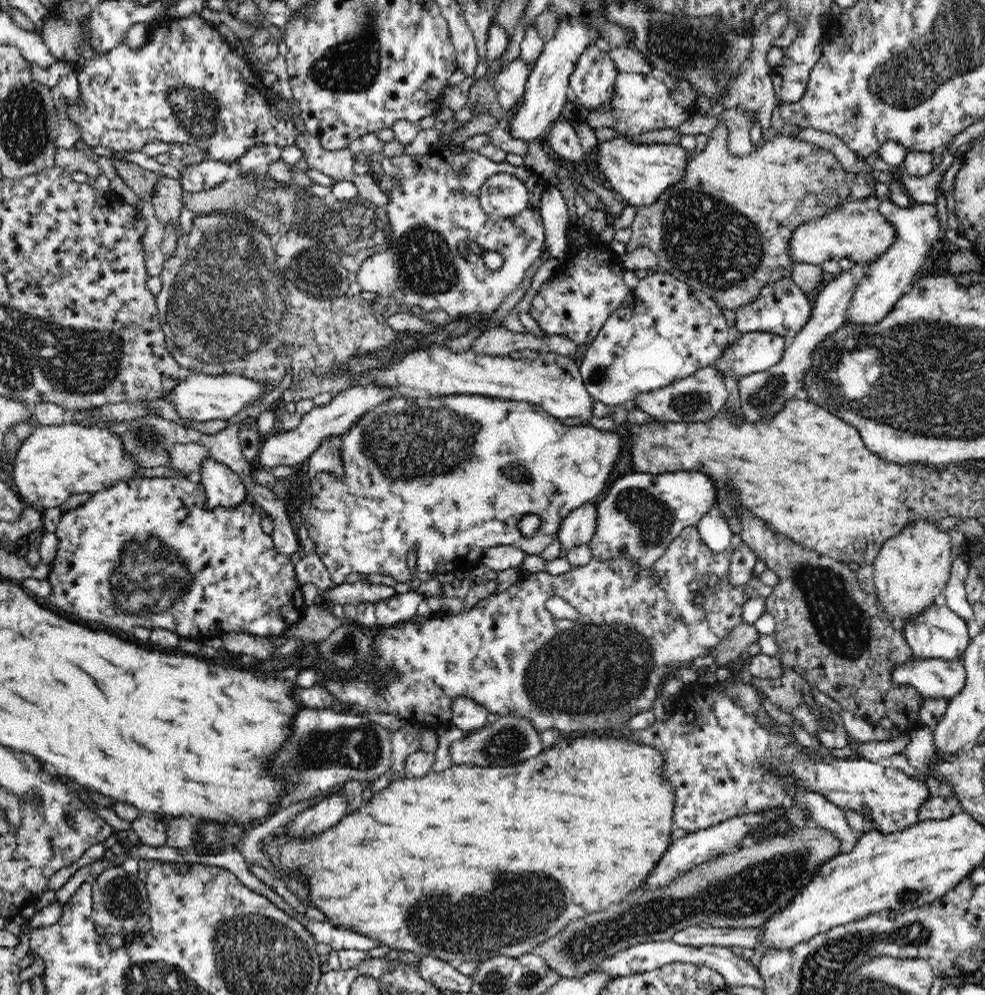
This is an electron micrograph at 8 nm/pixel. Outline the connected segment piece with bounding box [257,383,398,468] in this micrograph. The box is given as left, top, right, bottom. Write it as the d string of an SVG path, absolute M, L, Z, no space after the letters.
M371 383L349 387L333 395L328 404L315 406L305 414L296 428L287 431L279 430L278 433L264 437L259 446L257 464L265 468L275 468L280 465L295 466L304 462L321 445L322 439L327 439L329 436L341 438L367 410L372 410L394 395L398 396L397 388L382 388Z

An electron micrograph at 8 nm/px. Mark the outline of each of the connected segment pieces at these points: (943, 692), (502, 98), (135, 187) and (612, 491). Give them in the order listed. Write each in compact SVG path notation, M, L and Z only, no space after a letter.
M914 657L893 668L892 679L896 685L910 685L923 698L946 701L954 699L966 688L966 669L963 661L922 659Z
M518 57L504 65L492 79L496 98L506 110L516 110L520 106L531 67Z
M116 161L113 166L115 173L126 182L136 196L146 201L152 198L155 182L163 177L130 161Z
M682 470L676 472L658 473L658 476L646 472L635 472L622 475L608 488L606 496L596 505L597 519L594 534L587 549L592 549L594 560L612 560L627 556L636 563L641 570L652 566L661 556L664 556L668 545L680 536L683 528L692 527L704 515L717 510L718 489L714 481L710 481L705 472L696 470Z

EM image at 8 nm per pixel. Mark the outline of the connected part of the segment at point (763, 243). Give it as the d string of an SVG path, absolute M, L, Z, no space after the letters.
M723 122L714 127L712 132L708 134L704 149L700 150L700 152L695 150L695 152L689 154L685 177L680 182L677 182L676 185L669 186L669 189L659 196L656 203L636 208L636 218L634 218L634 222L632 222L630 227L632 229L632 238L626 244L626 251L630 253L634 252L636 248L648 248L656 255L657 270L674 276L674 278L688 284L694 290L705 292L718 305L736 312L736 310L744 307L745 304L752 303L754 299L757 299L757 296L761 294L762 288L766 288L772 282L778 282L782 278L791 278L792 264L796 264L796 260L793 260L793 256L790 256L790 252L793 251L792 246L790 246L790 240L793 239L794 232L802 224L810 224L810 220L826 216L826 212L844 208L848 204L847 200L850 198L850 190L848 190L848 182L844 182L846 180L846 170L840 166L840 162L828 150L816 148L816 146L812 146L812 143L808 144L808 142L804 142L804 140L798 139L798 137L790 137L786 134L771 134L769 142L765 146L757 148L744 156L734 156L734 154L728 151L728 136L728 127Z

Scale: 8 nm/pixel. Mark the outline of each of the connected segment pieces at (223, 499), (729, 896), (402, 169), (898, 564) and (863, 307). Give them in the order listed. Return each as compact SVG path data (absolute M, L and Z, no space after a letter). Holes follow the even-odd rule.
M213 456L201 464L201 486L211 506L237 507L246 498L246 486L241 476Z
M815 825L804 830L798 844L796 844L796 831L786 836L765 838L758 843L742 846L733 852L720 854L710 861L698 864L688 872L682 873L682 878L676 880L674 888L670 888L670 884L667 884L659 890L634 892L627 896L626 900L610 905L603 911L573 920L566 925L566 928L541 944L539 955L560 977L580 978L598 968L604 960L608 960L618 951L624 951L625 948L640 943L670 941L674 932L687 926L698 925L700 922L706 922L716 928L750 928L750 926L759 928L762 923L770 920L781 911L782 907L788 907L788 904L801 894L817 874L821 864L840 853L840 839L830 830Z
M460 148L457 154L444 154L444 152L438 152L438 154L434 154L434 156L430 156L429 153L426 154L416 154L409 156L408 154L403 154L399 157L385 157L381 161L381 166L383 170L383 174L387 174L388 176L392 176L395 180L395 185L391 188L391 191L388 194L389 202L386 206L386 213L388 213L388 223L390 226L387 230L389 233L389 237L387 238L388 248L384 252L378 252L378 254L374 254L371 257L366 258L363 261L362 266L360 266L360 270L357 272L357 282L358 285L362 288L364 292L376 292L378 296L377 305L378 306L387 306L389 304L389 294L392 300L398 300L400 304L406 304L406 306L421 306L424 310L428 312L432 312L434 309L444 310L450 316L450 318L454 318L454 316L482 316L482 312L494 312L494 310L498 310L498 306L502 304L502 300L510 294L510 292L514 292L516 288L524 280L524 276L526 271L534 262L536 262L536 258L540 256L541 252L544 251L544 242L546 242L546 229L544 229L544 221L542 221L542 214L540 213L540 194L542 194L542 186L538 184L538 180L536 178L530 178L530 176L536 176L534 171L526 170L526 166L523 164L520 166L514 166L510 163L506 162L492 162L492 160L480 155L478 151L470 151ZM504 173L510 174L516 178L519 178L526 188L528 189L528 202L529 206L526 210L523 210L521 214L518 216L514 216L513 218L492 218L488 217L484 210L482 210L482 206L480 206L479 202L479 192L480 187L484 184L485 180L488 180L489 176L493 174ZM487 252L497 252L502 255L504 258L503 266L498 268L498 270L489 270L482 259Z
M926 519L910 523L901 534L888 540L877 558L873 562L873 579L875 594L882 608L886 611L886 618L908 623L921 614L930 605L934 605L934 598L942 592L946 580L951 577L952 550L950 549L950 535L936 526L935 522Z
M882 200L879 212L898 230L898 236L894 238L892 248L867 268L867 275L862 278L850 300L850 308L846 310L843 324L852 323L852 325L864 326L865 324L876 324L886 318L901 296L908 292L914 276L922 269L924 258L939 241L938 235L941 226L935 206L914 203L908 208L903 208L893 204L892 201Z

